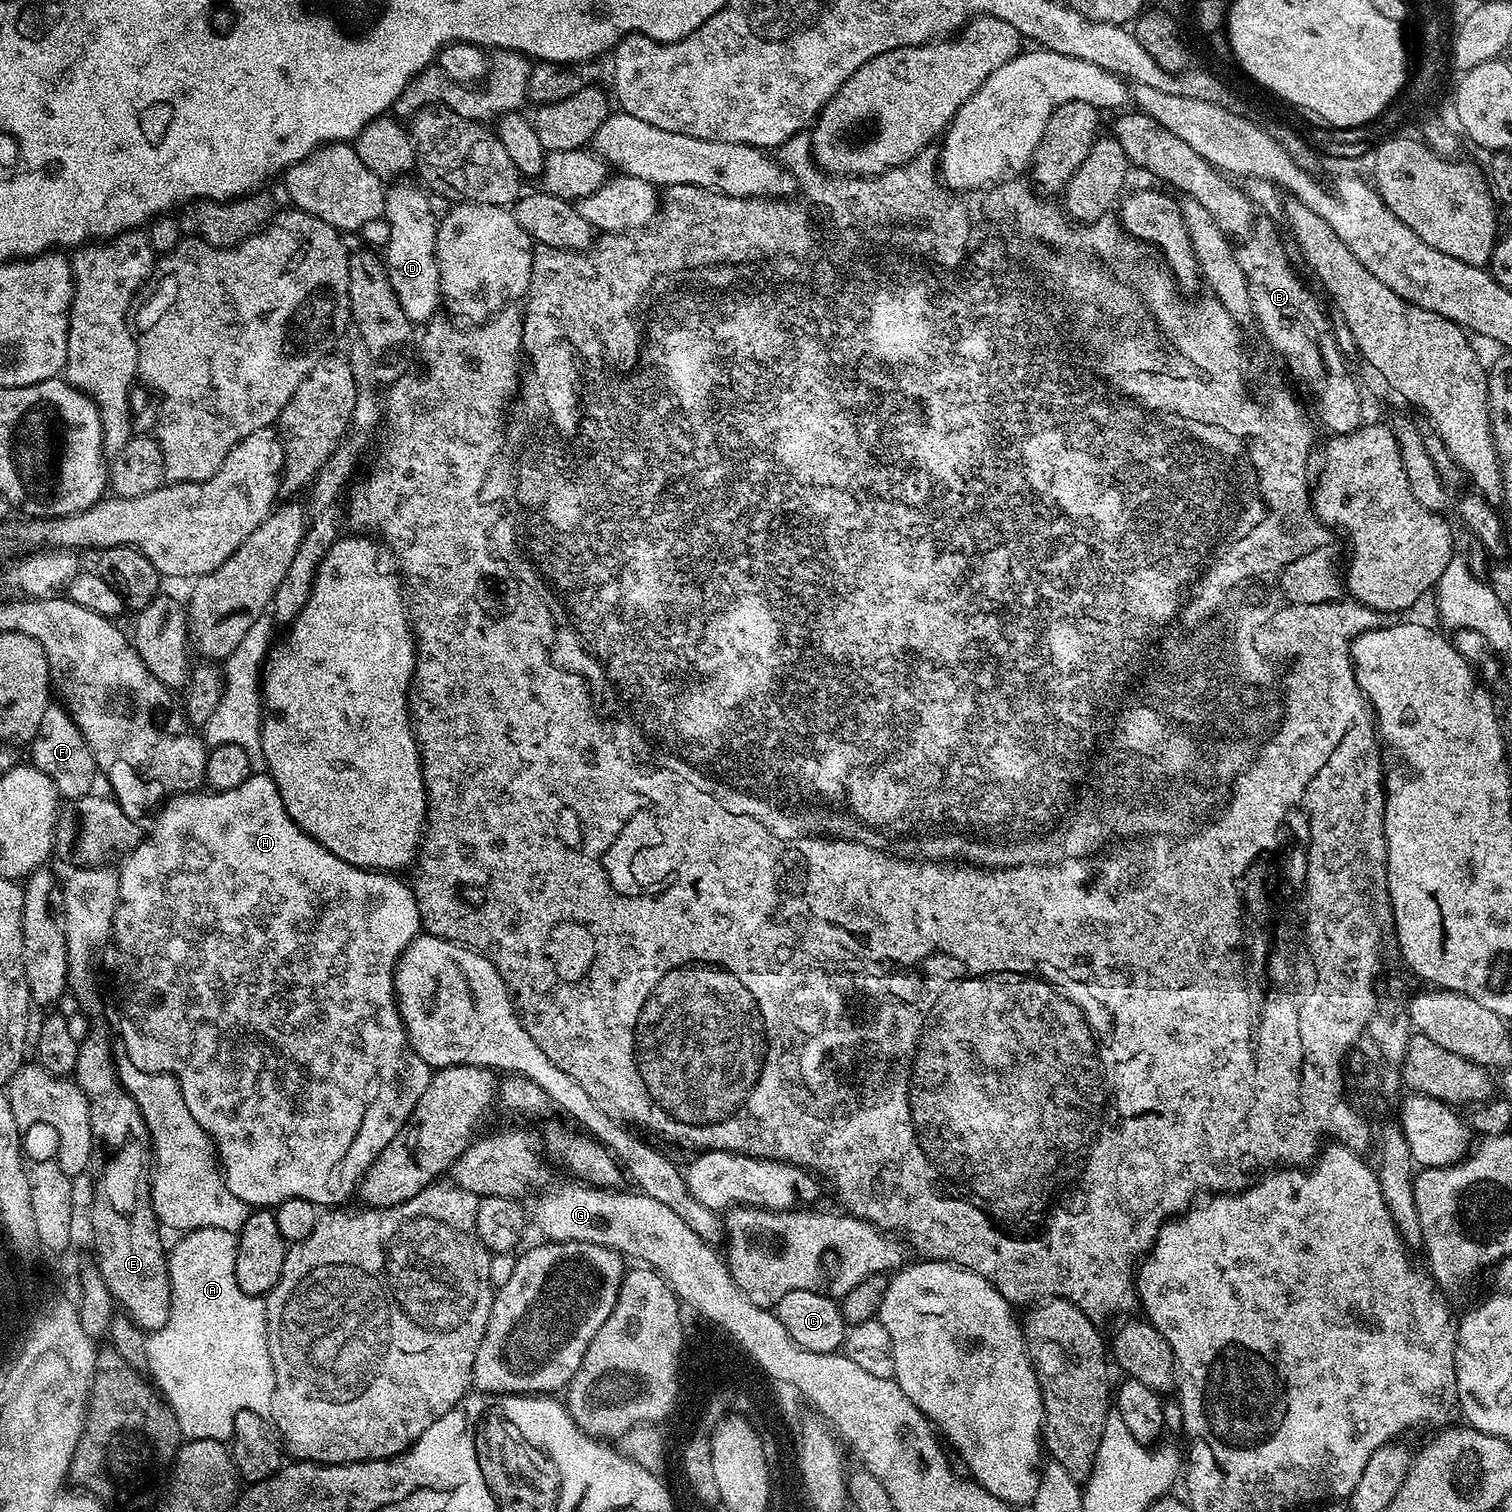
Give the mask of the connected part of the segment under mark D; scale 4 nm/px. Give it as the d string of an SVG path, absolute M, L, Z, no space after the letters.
M391 185L385 193L384 219L389 224L390 238L384 248L385 267L388 270L391 286L398 295L399 305L407 318L414 324L424 324L433 319L438 302L442 300L440 289L439 268L437 266L436 242L438 232L438 219L430 212L428 194L423 189L416 189L412 186Z

